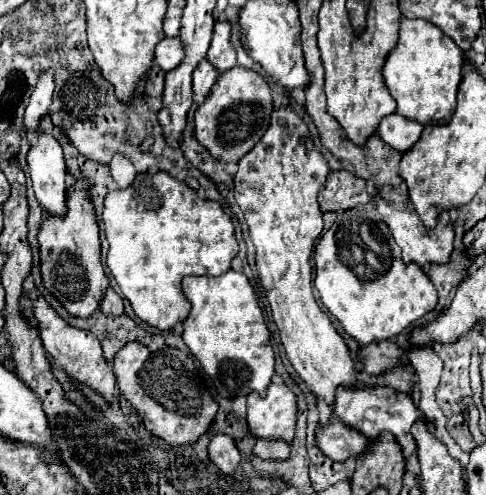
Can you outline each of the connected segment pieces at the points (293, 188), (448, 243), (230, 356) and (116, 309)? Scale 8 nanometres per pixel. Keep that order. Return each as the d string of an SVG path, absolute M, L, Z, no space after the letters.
M284 106L274 110L268 132L238 166L234 174L236 202L244 212L250 238L256 246L256 270L266 290L272 318L280 330L286 356L316 402L324 400L334 408L336 388L354 388L356 370L348 346L312 294L310 256L324 230L318 192L330 172L328 162L314 150L304 120L290 106Z
M374 200L376 210L382 214L384 222L388 224L396 244L402 248L402 258L406 264L446 264L450 260L450 254L454 250L454 224L448 216L448 212L444 212L444 216L440 216L440 226L436 226L434 230L424 228L422 220L416 216L416 212L412 212L412 216L408 212L400 212L396 208L392 208L390 204L384 204L384 200Z
M234 270L212 278L186 276L182 288L192 304L192 312L184 320L184 344L200 360L218 394L222 398L248 396L248 392L264 396L274 376L274 350L264 314L248 278Z
M108 288L104 294L104 300L100 304L100 310L110 316L120 316L120 314L124 314L124 302L112 288Z

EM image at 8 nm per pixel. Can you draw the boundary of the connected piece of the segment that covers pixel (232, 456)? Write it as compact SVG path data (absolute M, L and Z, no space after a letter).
M216 434L210 440L208 454L222 474L232 474L240 464L240 452L236 448L236 442L226 434Z

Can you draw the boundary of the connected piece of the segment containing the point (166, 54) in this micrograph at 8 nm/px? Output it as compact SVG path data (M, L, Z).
M164 38L158 46L156 46L156 56L154 62L164 70L172 70L176 68L176 64L180 64L184 60L184 44L180 38Z

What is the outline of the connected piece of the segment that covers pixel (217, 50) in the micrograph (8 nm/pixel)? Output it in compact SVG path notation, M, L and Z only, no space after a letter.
M216 18L216 26L214 26L214 36L212 36L212 44L208 50L208 60L212 64L216 64L216 68L220 72L226 72L230 68L236 66L236 50L230 42L230 22L228 20L218 20Z

